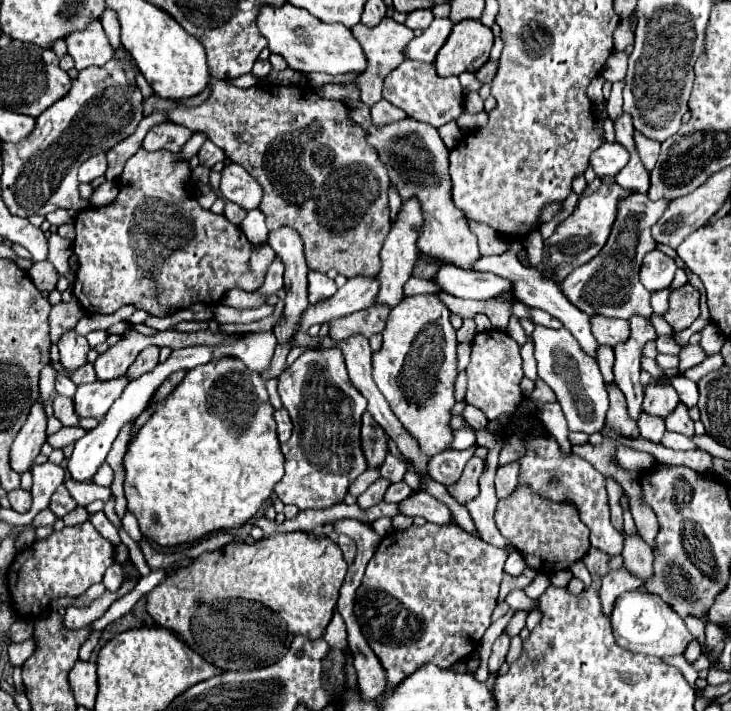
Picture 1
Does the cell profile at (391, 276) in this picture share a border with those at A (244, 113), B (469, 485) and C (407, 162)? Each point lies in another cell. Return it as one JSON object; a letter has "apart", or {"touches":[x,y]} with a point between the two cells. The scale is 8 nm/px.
{"A":{"touches":[380,250]},"B":"apart","C":{"touches":[420,223]}}

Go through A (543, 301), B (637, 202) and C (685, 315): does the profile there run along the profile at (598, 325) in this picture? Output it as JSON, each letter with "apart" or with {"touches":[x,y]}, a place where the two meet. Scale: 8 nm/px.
{"A":{"touches":[592,332]},"B":{"touches":[609,317]},"C":"apart"}

